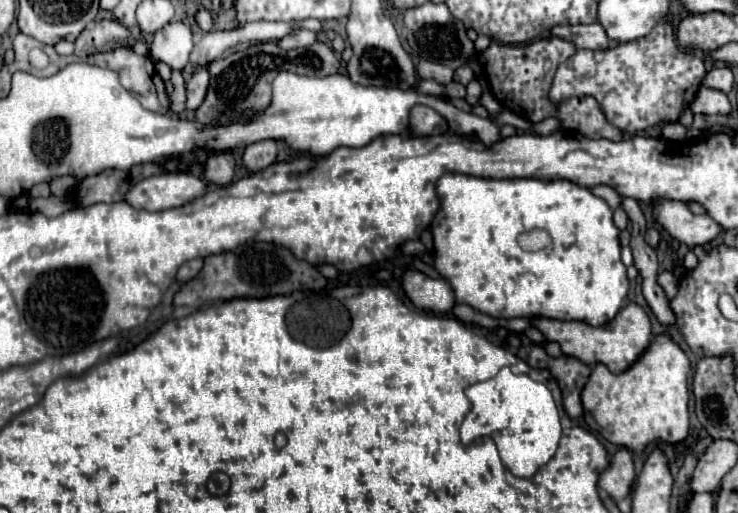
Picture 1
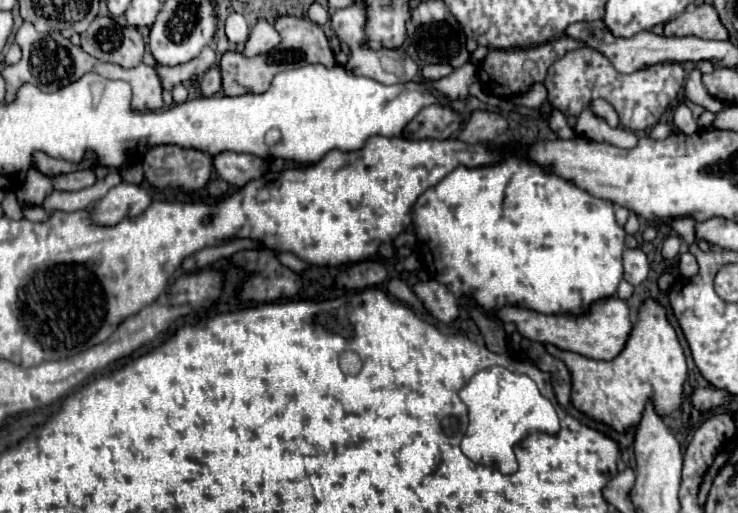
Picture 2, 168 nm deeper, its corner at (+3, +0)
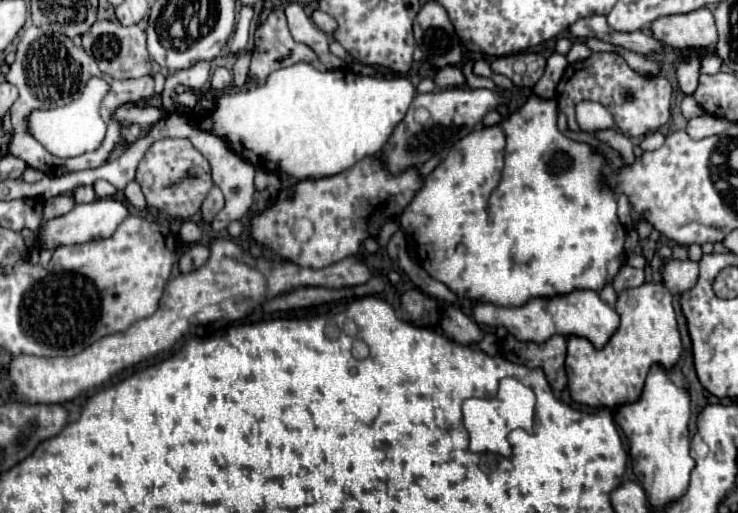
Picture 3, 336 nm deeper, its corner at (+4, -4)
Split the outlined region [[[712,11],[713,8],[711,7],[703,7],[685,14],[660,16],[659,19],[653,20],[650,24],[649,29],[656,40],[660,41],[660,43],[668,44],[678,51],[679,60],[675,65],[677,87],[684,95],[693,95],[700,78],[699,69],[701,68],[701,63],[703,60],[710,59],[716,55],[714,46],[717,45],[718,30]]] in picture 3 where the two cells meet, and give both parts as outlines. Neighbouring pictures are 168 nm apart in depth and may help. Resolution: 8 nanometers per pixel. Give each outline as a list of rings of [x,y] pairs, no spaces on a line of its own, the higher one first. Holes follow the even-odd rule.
[[[703,7],[685,14],[660,16],[659,19],[651,22],[649,29],[656,40],[672,46],[676,51],[699,47],[714,47],[718,41],[718,30],[712,11],[713,8],[711,7]]]
[[[699,47],[683,49],[678,51],[679,60],[675,65],[677,87],[684,95],[693,95],[697,89],[700,78],[701,63],[705,59],[710,59],[716,55],[714,47]]]

